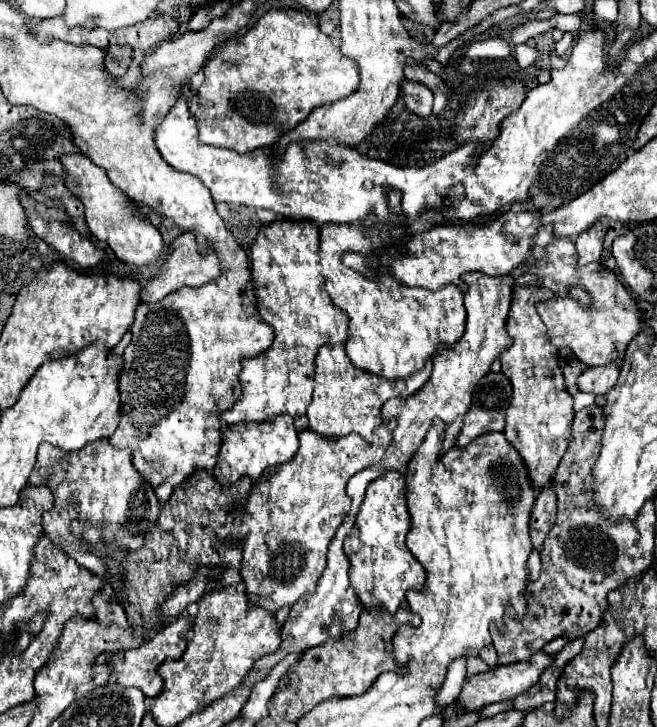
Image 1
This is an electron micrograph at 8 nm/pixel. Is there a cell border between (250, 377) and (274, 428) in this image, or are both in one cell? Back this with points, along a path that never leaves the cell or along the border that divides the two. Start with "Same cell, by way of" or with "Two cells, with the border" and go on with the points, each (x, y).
Two cells, with the border (223, 427), (234, 426), (237, 423), (242, 422), (265, 422), (269, 419), (277, 418), (277, 415), (282, 414), (291, 415), (291, 417), (294, 418)

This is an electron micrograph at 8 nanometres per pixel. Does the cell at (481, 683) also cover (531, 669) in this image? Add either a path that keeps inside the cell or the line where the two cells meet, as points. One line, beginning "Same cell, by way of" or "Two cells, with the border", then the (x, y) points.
Same cell, by way of (525, 678)

